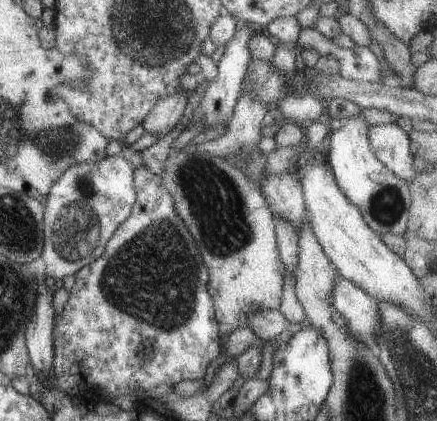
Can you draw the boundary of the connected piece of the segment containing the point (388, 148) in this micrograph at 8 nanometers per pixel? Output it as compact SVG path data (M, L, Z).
M395 123L369 126L369 147L381 164L405 184L419 174L413 167L413 154L409 148L408 134Z

